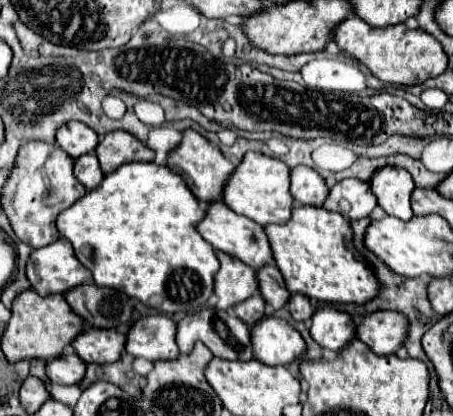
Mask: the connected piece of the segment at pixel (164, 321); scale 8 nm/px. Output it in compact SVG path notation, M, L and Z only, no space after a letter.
M165 315L141 317L127 333L127 353L149 361L177 359L179 347L175 341L177 323Z

